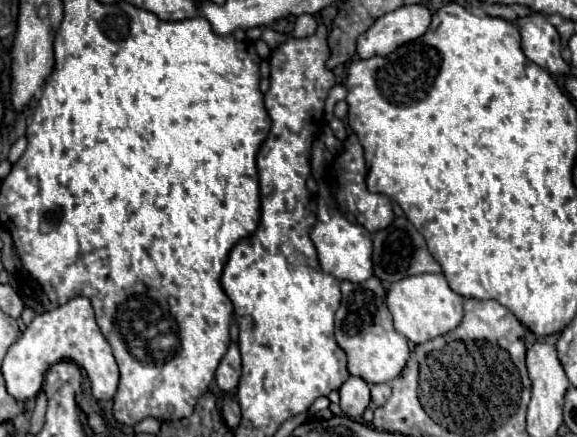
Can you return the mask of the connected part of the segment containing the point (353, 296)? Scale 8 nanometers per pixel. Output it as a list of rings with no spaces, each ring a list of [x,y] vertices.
[[[371,277],[363,283],[341,283],[341,307],[335,313],[335,339],[339,347],[347,353],[347,369],[352,376],[361,377],[367,383],[387,383],[399,375],[399,371],[405,367],[405,361],[409,357],[409,341],[405,335],[397,333],[393,327],[391,313],[385,303],[385,289],[379,279]]]

